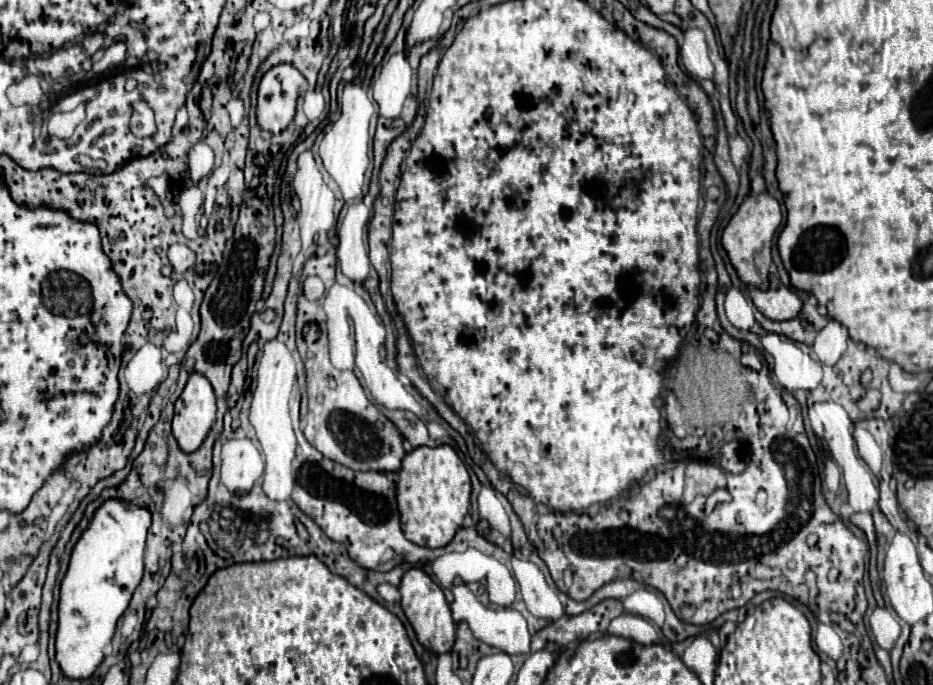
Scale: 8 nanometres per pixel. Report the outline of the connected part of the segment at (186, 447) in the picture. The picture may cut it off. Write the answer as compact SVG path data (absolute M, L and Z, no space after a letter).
M189 376L185 390L175 402L173 436L187 454L195 452L215 424L215 394L205 376Z

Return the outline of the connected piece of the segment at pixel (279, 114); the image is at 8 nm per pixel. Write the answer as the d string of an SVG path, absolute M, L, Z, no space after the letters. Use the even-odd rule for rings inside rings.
M291 64L273 66L261 78L257 90L257 122L263 130L279 134L289 126L301 86L305 86L305 78Z

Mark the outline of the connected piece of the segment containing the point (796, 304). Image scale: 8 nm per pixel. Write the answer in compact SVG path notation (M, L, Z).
M771 276L769 290L751 288L751 300L765 318L777 322L795 318L803 308L801 298L791 288L783 286L775 276Z

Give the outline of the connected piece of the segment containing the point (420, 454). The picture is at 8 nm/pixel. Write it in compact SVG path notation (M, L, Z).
M421 446L403 458L397 482L397 504L403 534L413 544L427 548L447 546L453 540L455 532L463 526L463 518L469 512L469 498L469 472L451 446Z

